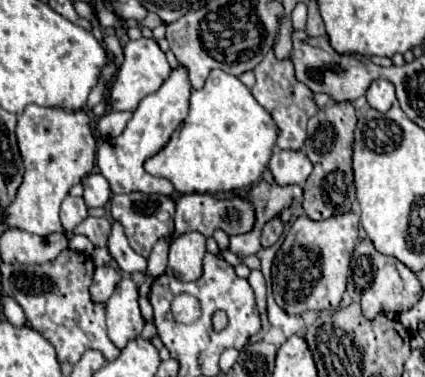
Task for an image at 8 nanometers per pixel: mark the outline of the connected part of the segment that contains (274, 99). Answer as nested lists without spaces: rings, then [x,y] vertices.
[[[270,50],[264,56],[264,60],[254,68],[254,74],[256,74],[256,84],[252,86],[252,94],[272,114],[272,118],[276,120],[276,124],[280,128],[280,136],[276,142],[278,148],[302,150],[304,138],[306,138],[306,122],[310,116],[314,116],[318,112],[314,98],[312,98],[312,90],[296,80],[290,58],[278,60],[274,56],[274,50]]]

